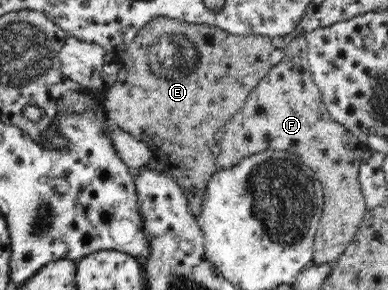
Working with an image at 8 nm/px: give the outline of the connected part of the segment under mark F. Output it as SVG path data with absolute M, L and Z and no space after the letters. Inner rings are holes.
M305 35L293 38L284 48L284 57L279 63L272 65L267 75L247 95L243 107L237 110L223 126L225 132L220 141L220 153L217 164L222 168L230 168L249 155L267 150L290 151L301 156L307 167L310 167L321 182L324 191L324 208L318 221L315 234L311 262L317 266L332 264L357 233L365 212L368 210L364 195L358 182L358 167L365 147L344 125L336 122L323 103L323 98L313 79L308 64L308 41Z

